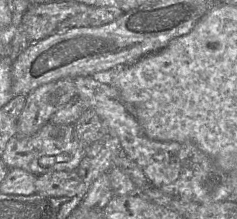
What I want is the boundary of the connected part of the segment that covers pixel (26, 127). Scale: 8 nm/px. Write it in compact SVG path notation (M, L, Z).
M74 78L43 84L27 95L25 106L17 119L17 133L32 136L50 121L52 115L77 98Z

